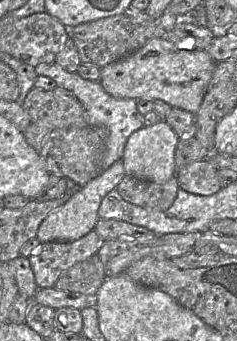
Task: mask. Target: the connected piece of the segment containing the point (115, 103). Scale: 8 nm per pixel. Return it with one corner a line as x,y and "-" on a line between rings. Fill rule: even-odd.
40,63
35,66
38,76
52,78
60,88
71,91
84,108
84,119
89,126
103,127
107,131
106,150
102,158
102,171
107,170
123,156
129,136
144,127
144,116
137,109
137,100
133,98
115,98
108,94
99,81
83,79
77,72
69,72
56,63

